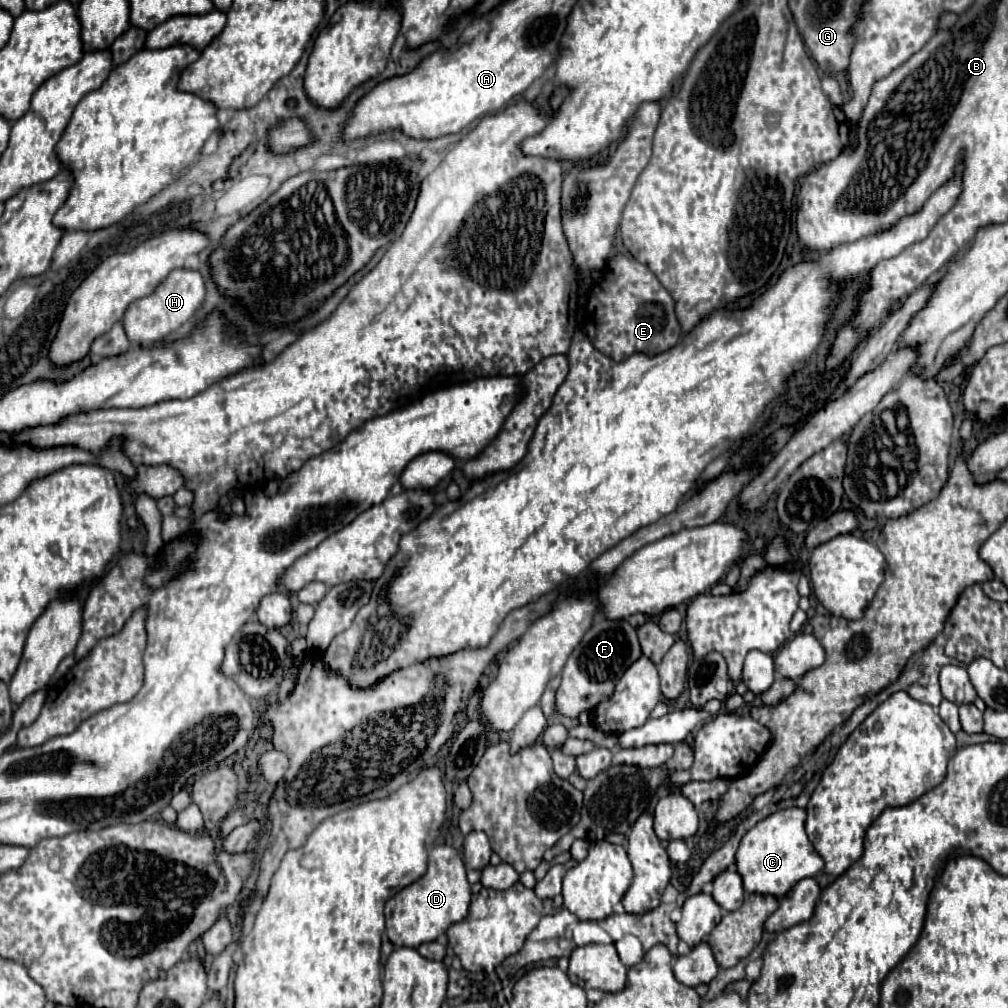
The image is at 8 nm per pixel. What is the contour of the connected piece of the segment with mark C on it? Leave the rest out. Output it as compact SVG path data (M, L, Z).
M799 807L779 809L759 821L741 839L735 859L747 893L773 895L777 899L781 899L801 879L817 877L817 873L823 869L823 859L805 835L805 809Z

